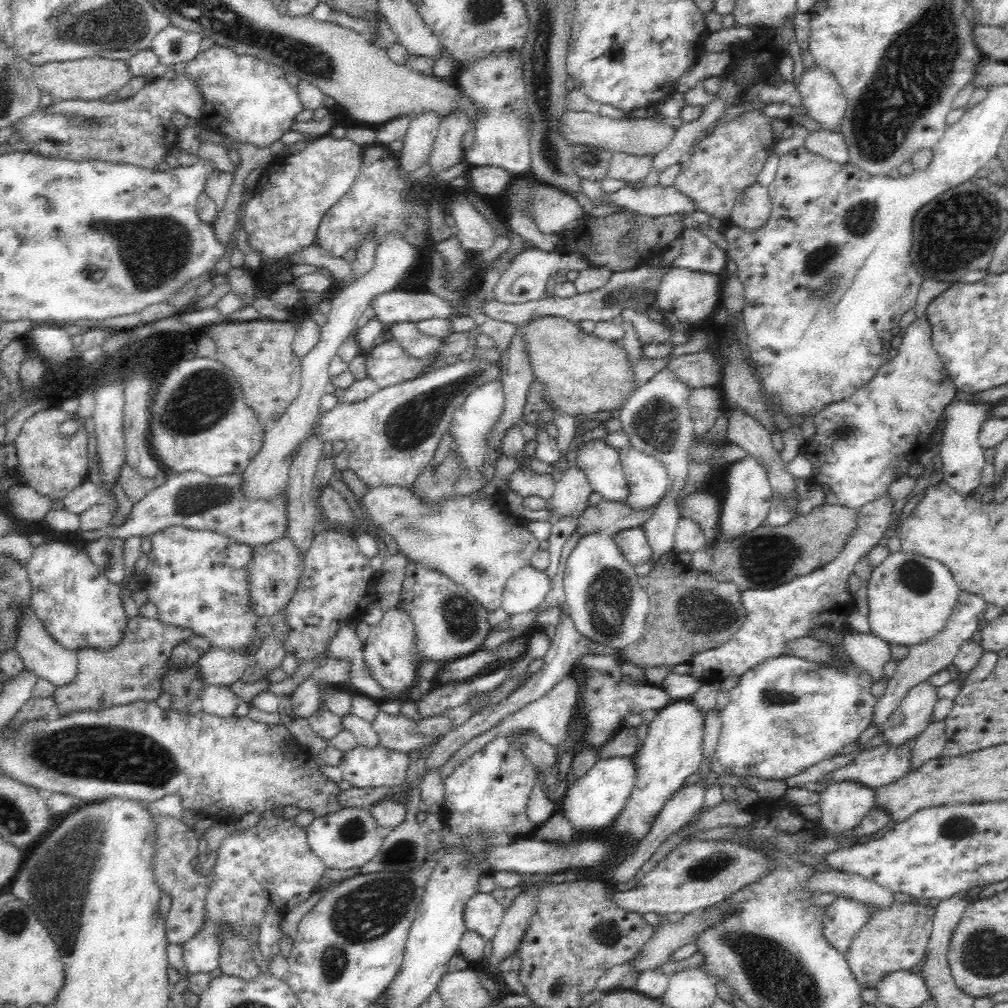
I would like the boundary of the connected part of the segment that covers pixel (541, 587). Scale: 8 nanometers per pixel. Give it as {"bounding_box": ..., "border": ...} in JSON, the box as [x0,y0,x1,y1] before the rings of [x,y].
{"bounding_box":[501,565,551,619],"border":[[[532,565],[516,571],[505,584],[501,608],[508,619],[530,613],[541,606],[551,589],[546,571],[538,571]]]}

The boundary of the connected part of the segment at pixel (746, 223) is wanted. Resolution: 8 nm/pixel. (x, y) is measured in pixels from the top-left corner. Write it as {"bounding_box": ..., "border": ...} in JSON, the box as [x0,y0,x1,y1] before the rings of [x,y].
{"bounding_box":[730,182,771,231],"border":[[[756,182],[736,196],[730,223],[747,231],[756,230],[766,224],[771,209],[769,189]]]}

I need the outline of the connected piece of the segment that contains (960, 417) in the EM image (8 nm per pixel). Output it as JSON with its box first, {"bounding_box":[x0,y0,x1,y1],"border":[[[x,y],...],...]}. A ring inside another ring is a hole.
{"bounding_box":[939,399,994,498],"border":[[[954,399],[944,409],[943,417],[946,419],[946,427],[939,452],[943,464],[943,480],[967,498],[971,498],[975,488],[980,486],[980,476],[987,463],[984,457],[985,448],[980,444],[978,435],[980,426],[991,418],[992,408],[994,406],[988,406],[988,404],[968,404]]]}

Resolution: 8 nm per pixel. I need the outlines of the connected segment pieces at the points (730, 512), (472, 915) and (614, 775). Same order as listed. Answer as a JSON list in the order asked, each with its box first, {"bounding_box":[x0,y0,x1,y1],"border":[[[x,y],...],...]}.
[{"bounding_box":[716,454,773,540],"border":[[[746,454],[744,458],[731,463],[728,474],[726,474],[725,488],[722,510],[720,509],[719,512],[716,540],[720,538],[728,540],[728,538],[740,536],[744,532],[750,532],[765,524],[773,501],[773,488],[769,483],[767,470],[755,456]]]},{"bounding_box":[464,892,506,941],"border":[[[478,892],[466,903],[464,922],[470,932],[476,932],[485,941],[492,940],[499,931],[506,908],[492,894]]]},{"bounding_box":[558,756,636,834],"border":[[[614,756],[614,758],[600,758],[594,768],[590,769],[582,778],[572,782],[565,794],[558,802],[558,811],[570,821],[577,834],[591,834],[604,830],[623,811],[635,788],[636,765],[635,756]]]}]

